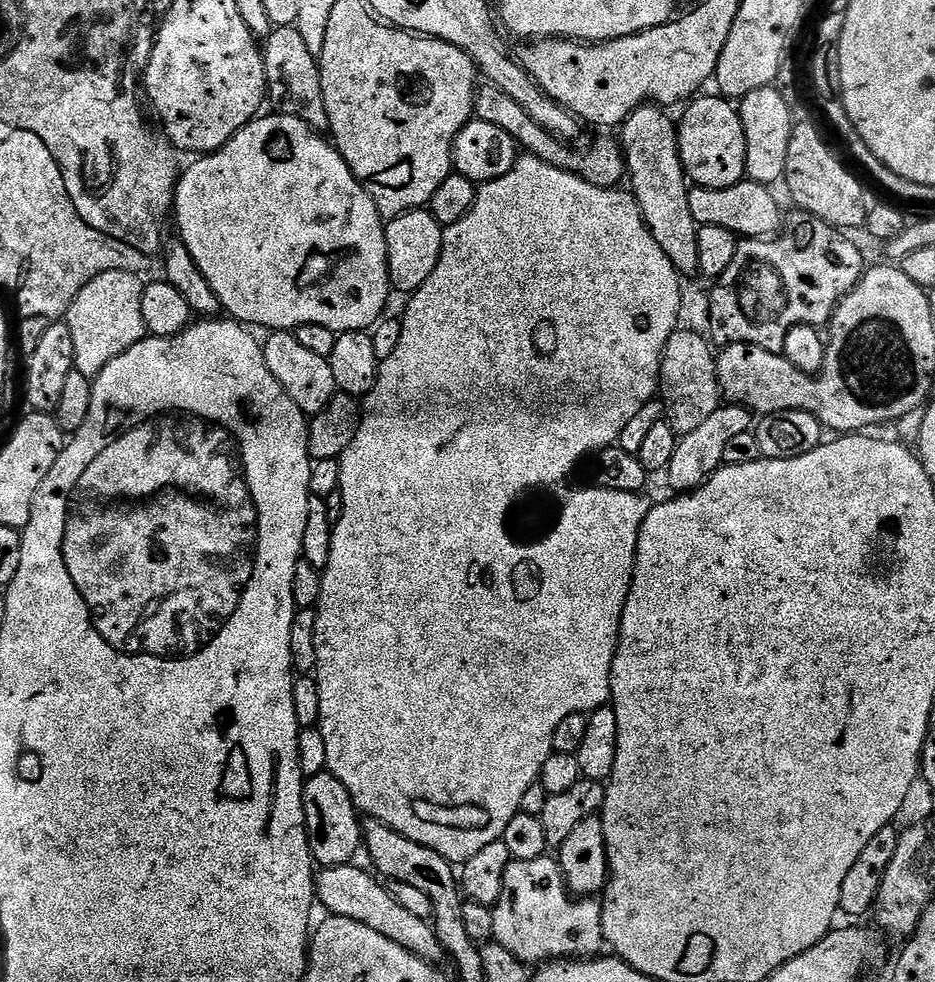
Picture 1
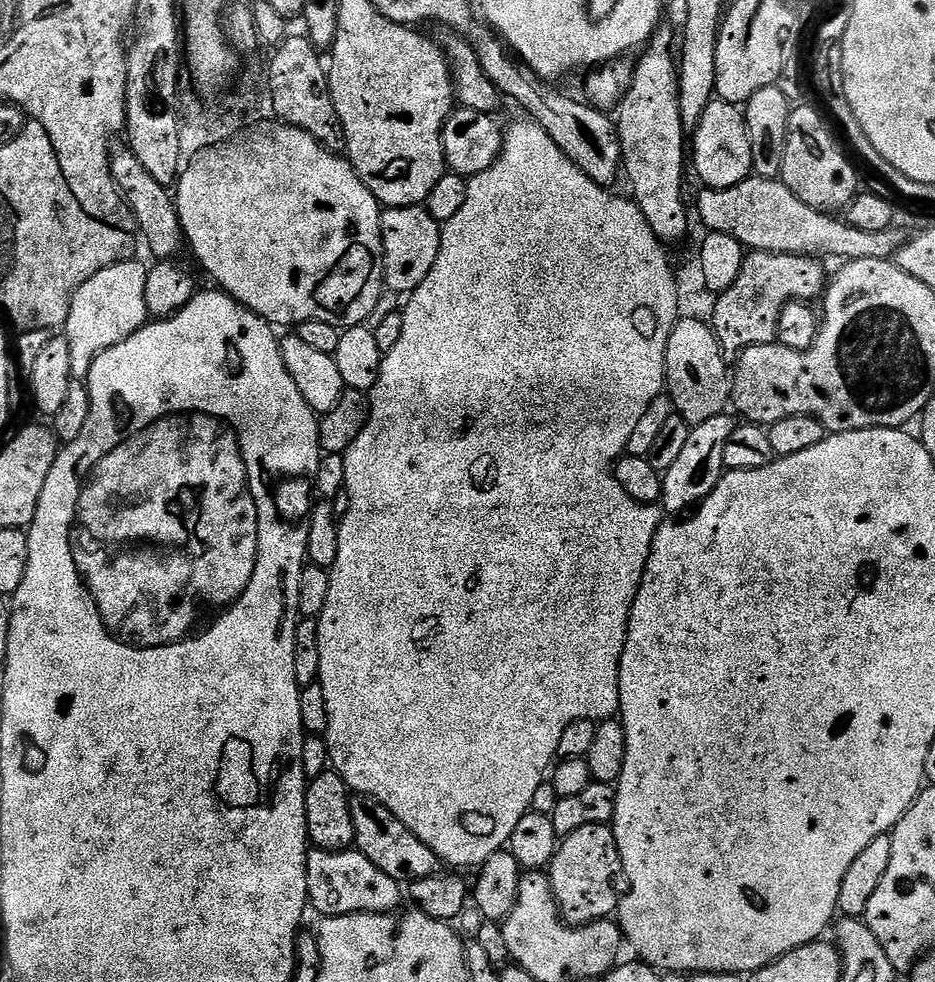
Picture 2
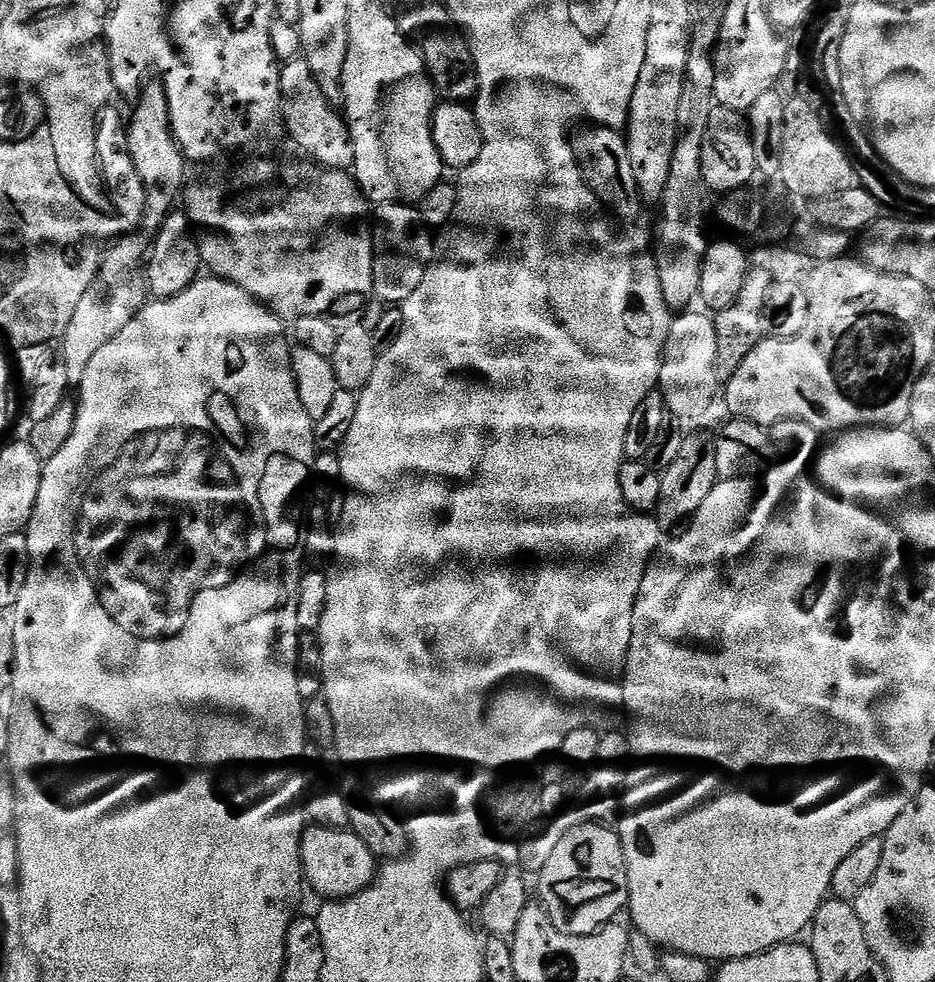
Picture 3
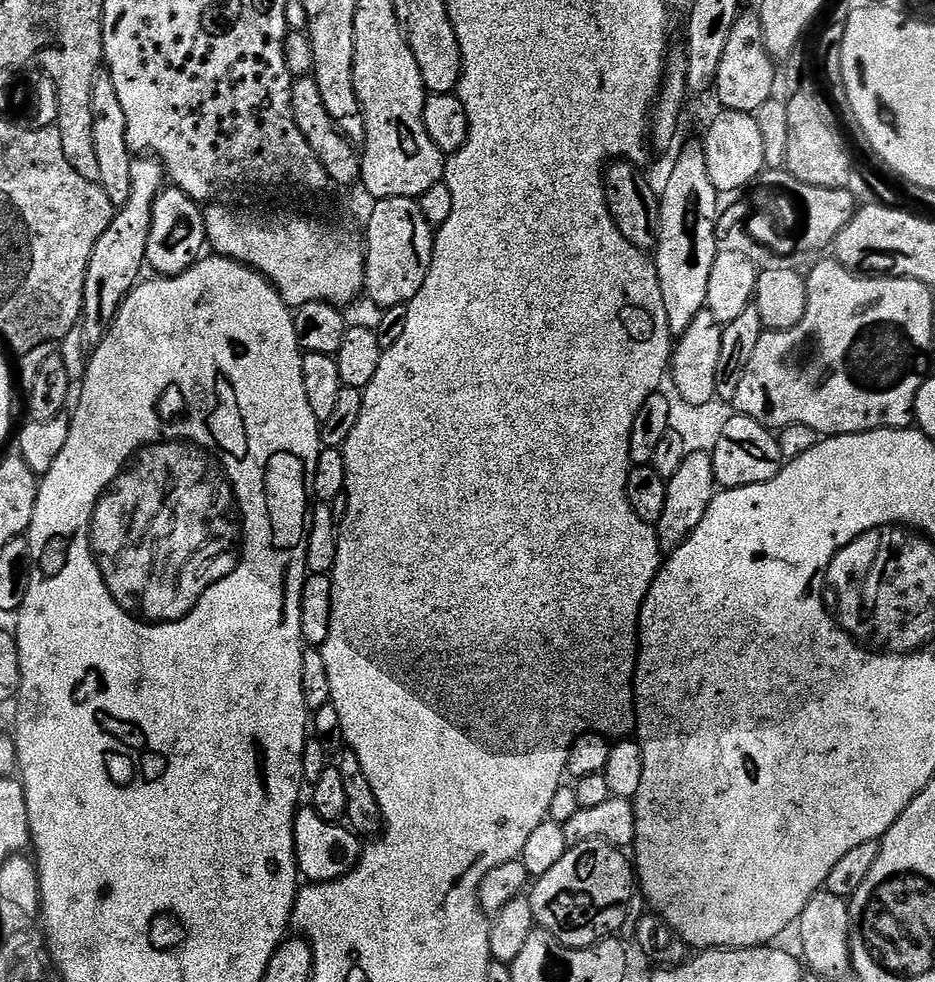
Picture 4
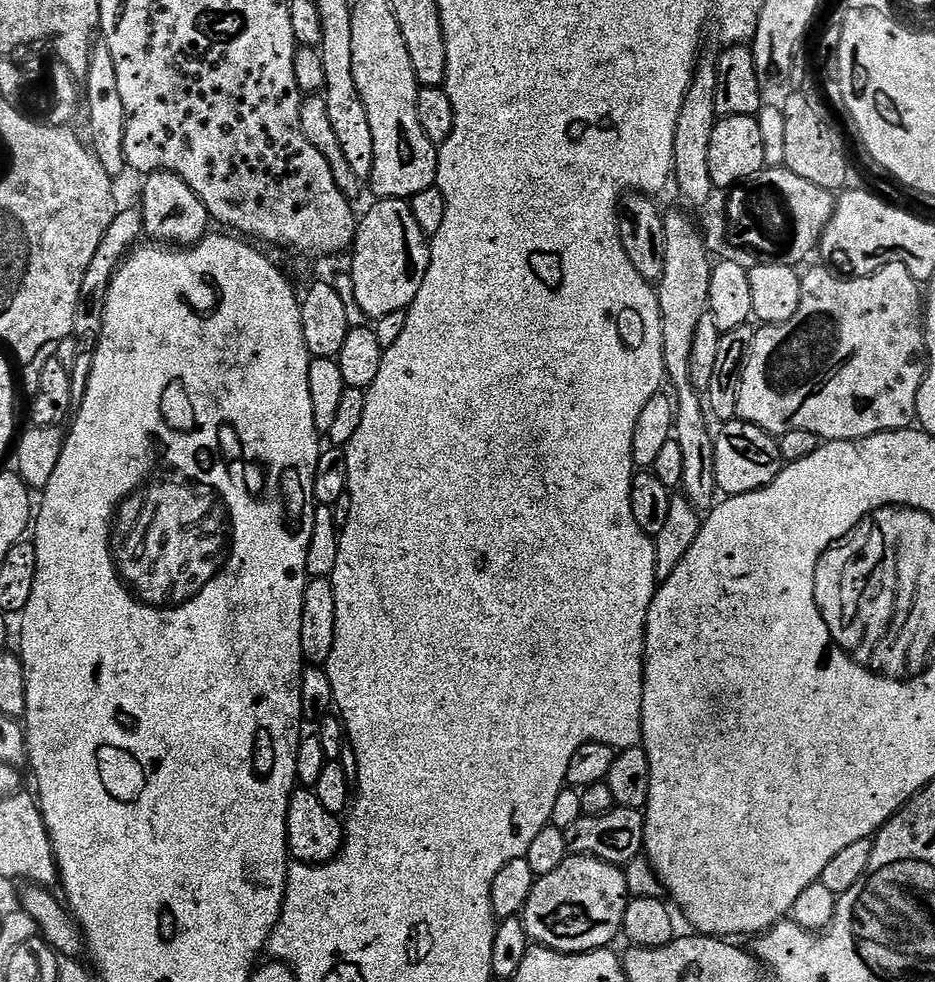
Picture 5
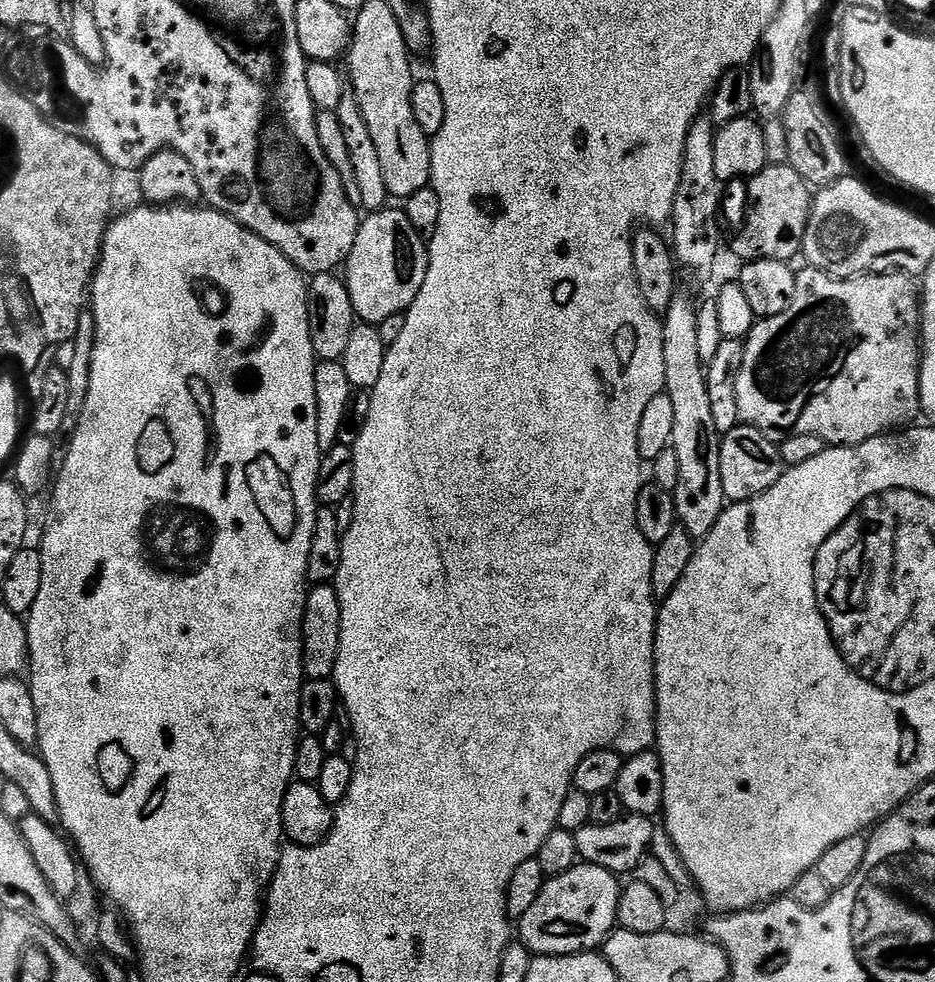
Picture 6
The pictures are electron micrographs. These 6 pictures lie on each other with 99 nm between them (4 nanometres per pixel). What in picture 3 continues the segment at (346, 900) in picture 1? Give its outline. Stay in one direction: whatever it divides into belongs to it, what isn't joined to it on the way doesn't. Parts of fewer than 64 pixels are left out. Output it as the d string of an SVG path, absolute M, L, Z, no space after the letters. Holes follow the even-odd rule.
M305 827L300 842L300 861L307 887L325 896L323 899L328 902L348 900L354 894L366 890L378 871L378 858L368 849L366 842L343 828Z

